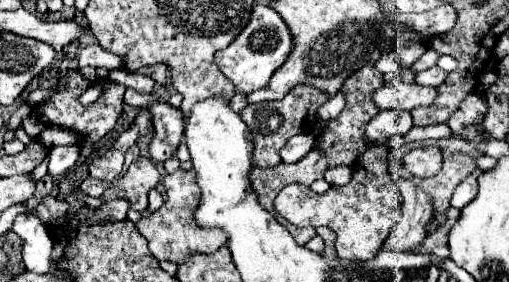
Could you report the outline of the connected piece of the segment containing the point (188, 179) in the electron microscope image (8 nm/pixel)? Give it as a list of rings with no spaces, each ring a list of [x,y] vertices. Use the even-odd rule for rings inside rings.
[[[177,169],[175,173],[171,173],[163,179],[163,185],[165,185],[165,193],[167,193],[165,203],[155,213],[145,215],[141,221],[135,223],[139,233],[149,241],[151,255],[157,257],[159,261],[167,259],[167,261],[179,263],[181,259],[185,261],[185,253],[217,251],[227,241],[227,233],[219,227],[209,229],[209,227],[199,227],[195,223],[195,209],[199,207],[199,201],[201,201],[201,191],[195,181],[195,169],[189,169],[189,171]]]

